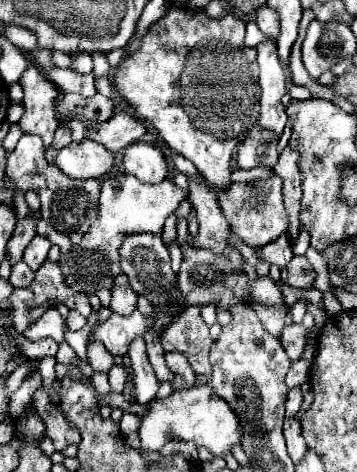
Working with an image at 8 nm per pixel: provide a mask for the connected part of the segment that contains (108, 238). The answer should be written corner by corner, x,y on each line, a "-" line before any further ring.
118,173
110,179
104,179
102,189
100,189
96,223
90,225
90,231
82,237
78,245
72,245
70,257
60,259
64,283
72,291
84,293
84,295
94,295
96,289
112,291
114,279
122,273
118,249
122,245
124,235
162,233
164,221
176,211
182,199
184,199
184,191
178,189
168,179
164,179
158,185
142,183
136,177
126,175
126,173

